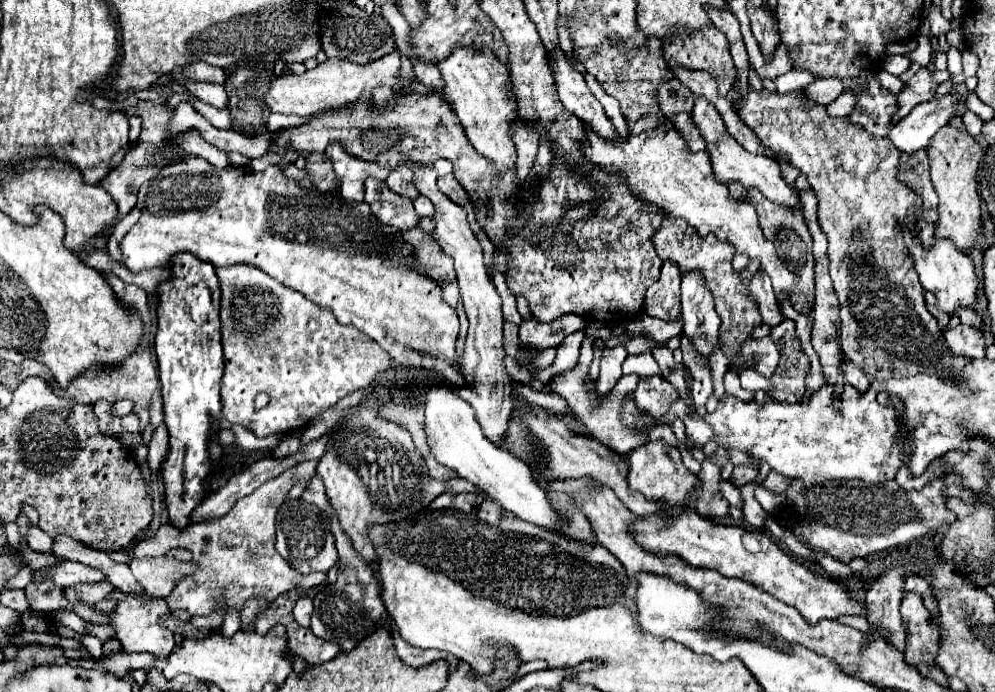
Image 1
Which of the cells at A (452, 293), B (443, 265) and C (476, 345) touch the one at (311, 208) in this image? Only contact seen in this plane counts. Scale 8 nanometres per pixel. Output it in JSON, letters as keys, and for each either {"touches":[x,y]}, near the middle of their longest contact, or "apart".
{"A":{"touches":[442,297]},"B":{"touches":[414,259]},"C":{"touches":[462,373]}}

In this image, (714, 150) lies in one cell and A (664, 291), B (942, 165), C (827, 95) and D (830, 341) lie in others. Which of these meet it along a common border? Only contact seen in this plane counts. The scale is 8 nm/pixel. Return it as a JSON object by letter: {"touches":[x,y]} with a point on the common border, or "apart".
{"A":"apart","B":"apart","C":"apart","D":{"touches":[798,198]}}

